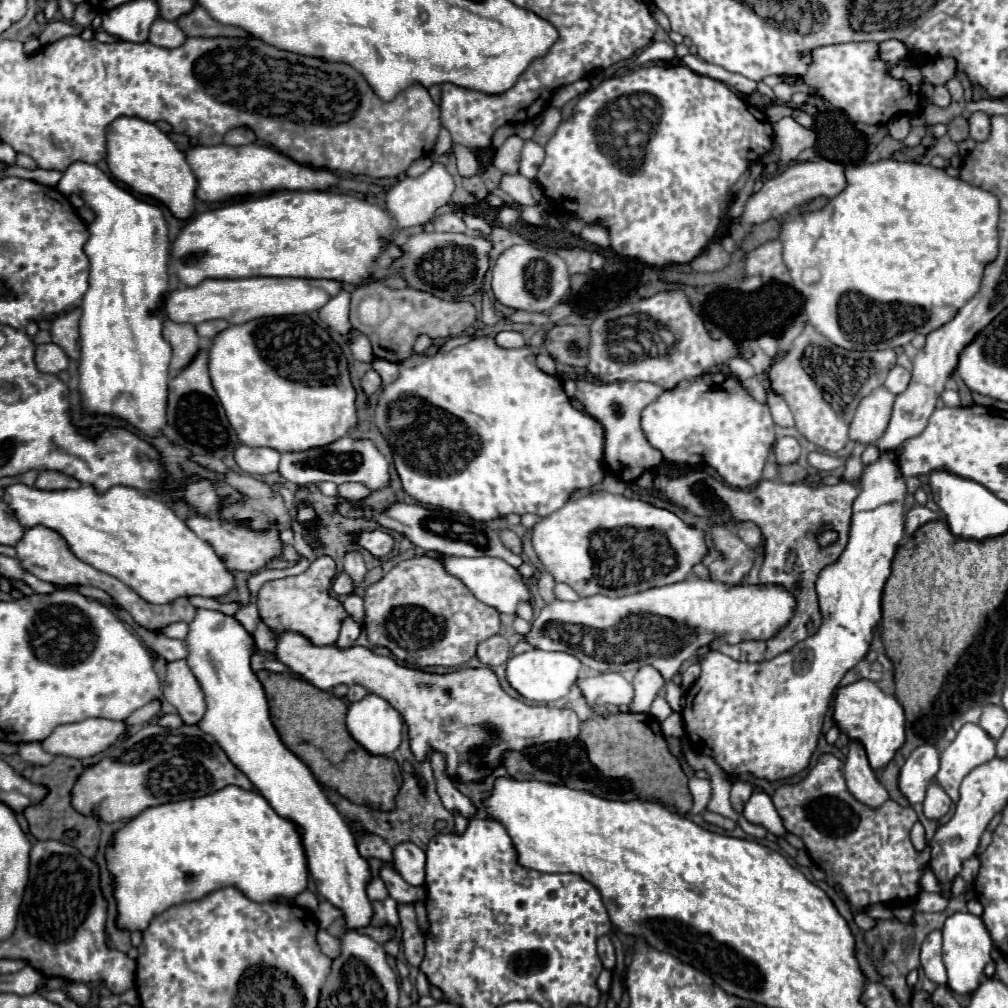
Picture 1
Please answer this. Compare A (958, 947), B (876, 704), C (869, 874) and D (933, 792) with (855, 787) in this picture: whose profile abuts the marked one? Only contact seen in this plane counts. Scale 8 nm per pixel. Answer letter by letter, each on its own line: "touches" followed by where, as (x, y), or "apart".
A: apart
B: touches (865, 753)
C: touches (855, 797)
D: apart

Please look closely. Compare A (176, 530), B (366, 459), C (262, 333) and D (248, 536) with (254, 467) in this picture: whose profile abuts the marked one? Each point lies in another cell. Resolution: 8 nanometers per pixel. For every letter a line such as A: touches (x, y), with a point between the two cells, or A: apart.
A: apart
B: touches (278, 461)
C: touches (261, 446)
D: apart

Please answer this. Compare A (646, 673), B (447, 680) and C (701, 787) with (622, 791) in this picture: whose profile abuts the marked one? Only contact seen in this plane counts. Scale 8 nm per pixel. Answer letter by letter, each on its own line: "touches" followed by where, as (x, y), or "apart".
A: touches (638, 713)
B: touches (540, 743)
C: touches (691, 794)

